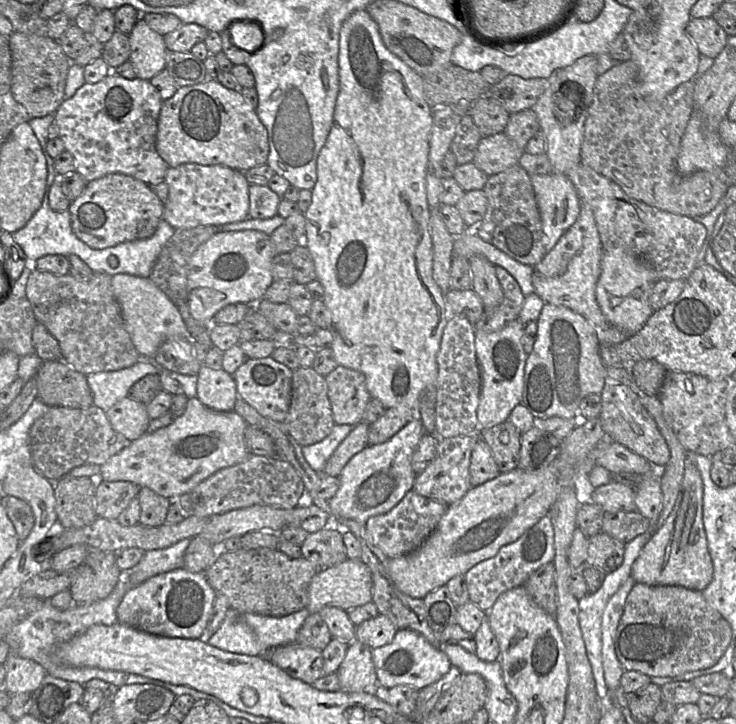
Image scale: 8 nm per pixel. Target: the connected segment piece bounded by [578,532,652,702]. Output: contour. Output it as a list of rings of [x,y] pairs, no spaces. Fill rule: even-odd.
[[[646,532],[635,537],[625,544],[624,559],[622,564],[613,572],[607,573],[602,586],[594,593],[587,594],[578,600],[579,603],[579,625],[581,628],[583,640],[586,647],[586,654],[591,664],[592,673],[595,679],[598,696],[606,702],[609,689],[605,683],[604,669],[602,663],[602,616],[605,607],[612,595],[631,575],[633,563],[640,555],[643,547],[648,543],[652,535]]]

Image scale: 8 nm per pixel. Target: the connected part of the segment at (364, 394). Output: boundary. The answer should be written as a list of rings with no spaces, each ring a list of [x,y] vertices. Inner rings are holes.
[[[338,365],[325,376],[325,381],[335,424],[355,426],[362,422],[366,406],[372,399],[364,374]]]

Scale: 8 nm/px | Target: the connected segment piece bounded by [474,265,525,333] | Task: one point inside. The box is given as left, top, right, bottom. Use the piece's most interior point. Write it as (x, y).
(492, 320)

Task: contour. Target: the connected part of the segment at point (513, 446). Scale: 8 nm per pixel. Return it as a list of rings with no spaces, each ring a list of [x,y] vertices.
[[[508,420],[485,429],[479,429],[480,437],[490,447],[500,473],[508,473],[518,467],[521,432]]]

